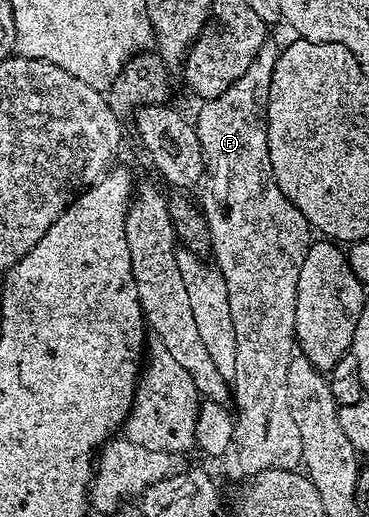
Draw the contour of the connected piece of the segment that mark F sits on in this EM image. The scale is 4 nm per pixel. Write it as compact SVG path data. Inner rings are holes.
M266 40L263 48L255 56L251 68L223 92L223 96L211 98L200 103L201 111L195 117L197 135L199 136L199 148L203 152L203 164L205 173L203 181L200 183L201 202L199 209L205 218L207 228L211 232L211 255L216 269L220 270L223 280L227 284L227 300L231 304L231 324L235 328L235 336L231 343L233 349L233 378L231 374L231 402L237 405L235 409L235 421L233 424L233 444L232 449L237 450L237 466L245 473L245 476L252 476L264 470L297 470L301 466L301 453L303 452L303 440L299 436L295 420L291 417L291 408L287 405L287 368L289 362L295 357L295 304L297 303L297 289L299 288L299 268L303 268L303 256L307 256L311 245L311 227L303 212L283 196L279 184L273 175L271 160L269 159L269 145L267 144L267 104L269 103L269 93L271 92L271 72L275 72L275 60L279 53L279 46L273 40Z

